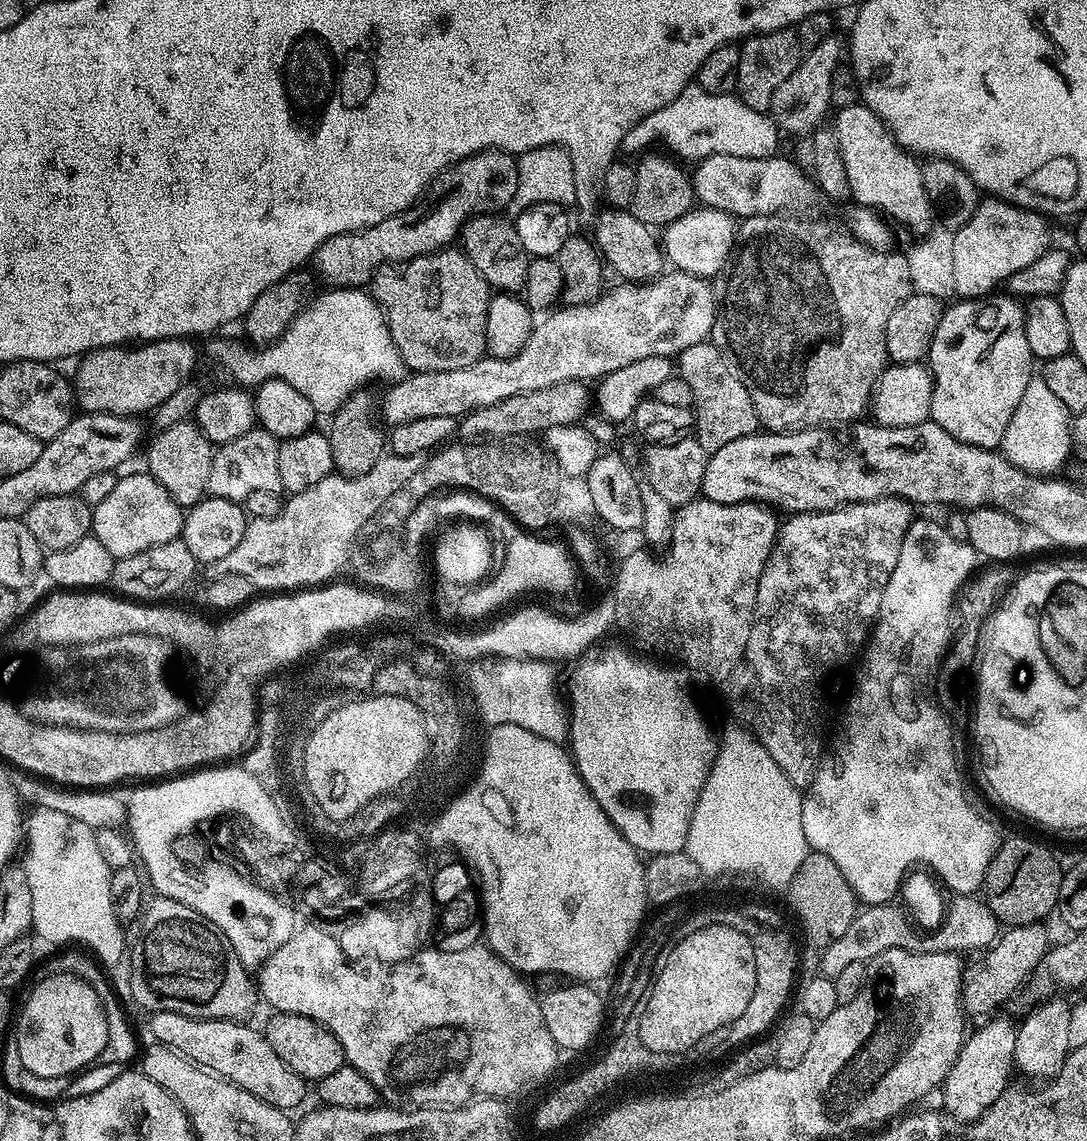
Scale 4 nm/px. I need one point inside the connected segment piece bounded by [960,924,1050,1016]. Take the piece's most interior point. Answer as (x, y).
(989, 981)

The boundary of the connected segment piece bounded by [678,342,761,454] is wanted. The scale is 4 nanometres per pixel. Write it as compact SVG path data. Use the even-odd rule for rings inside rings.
M704 342L682 350L678 355L678 375L690 386L694 405L694 439L706 453L722 450L734 442L734 438L754 435L761 427L760 419L753 417L752 405L745 396L744 388L724 368L723 359ZM680 361L680 364L679 364Z

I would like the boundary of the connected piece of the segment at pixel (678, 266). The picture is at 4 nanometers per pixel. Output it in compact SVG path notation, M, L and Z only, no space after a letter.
M693 207L691 212L678 218L663 229L662 251L667 263L673 269L707 278L714 277L716 271L733 255L732 243L736 240L737 221L729 212L717 208Z

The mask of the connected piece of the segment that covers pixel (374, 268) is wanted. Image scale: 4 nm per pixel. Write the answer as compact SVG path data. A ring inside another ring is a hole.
M488 148L484 152L475 152L457 164L450 164L431 184L428 185L423 196L412 207L396 216L386 218L369 228L362 228L347 236L332 236L320 243L316 251L314 265L316 272L325 280L326 285L333 289L357 288L367 285L376 272L385 266L399 266L405 260L413 260L425 256L428 252L439 252L453 243L452 239L461 235L462 229L473 216L485 214L500 214L505 211L514 198L514 190L518 190L518 170L516 156L501 152L499 148Z

